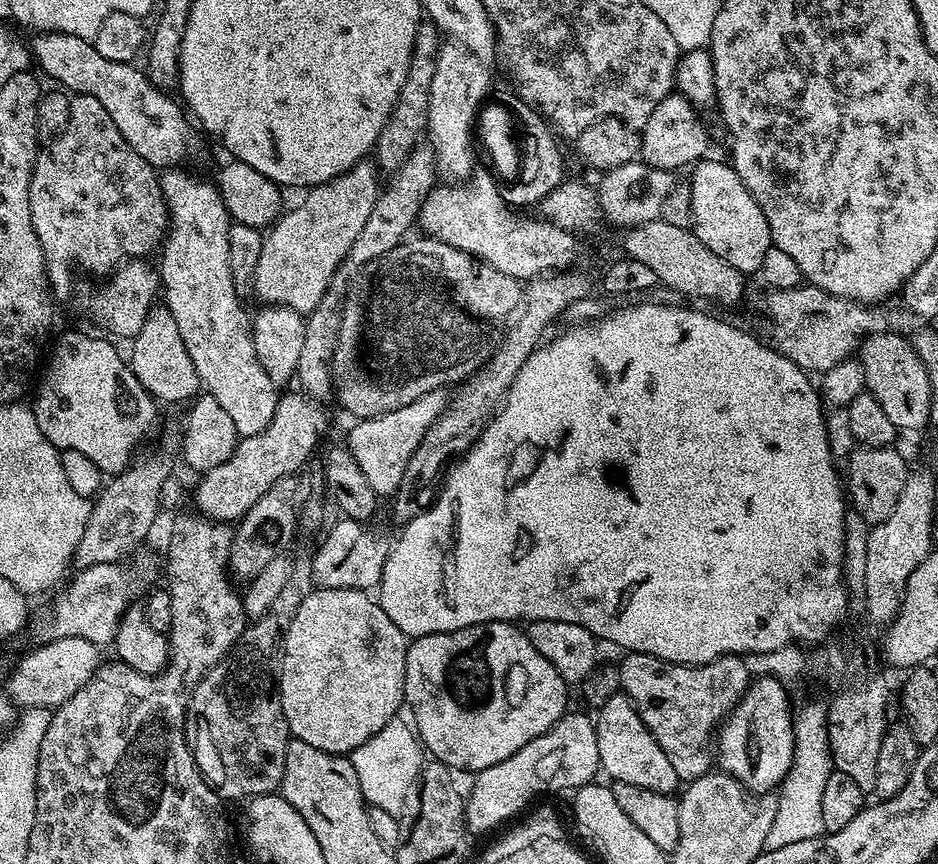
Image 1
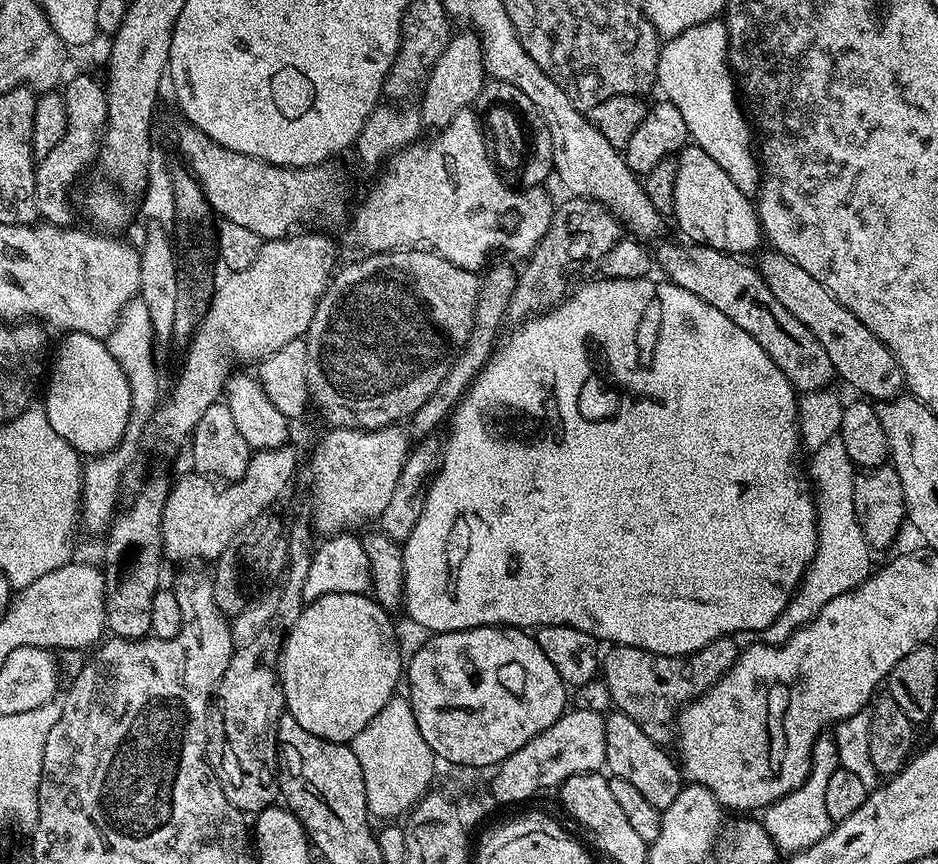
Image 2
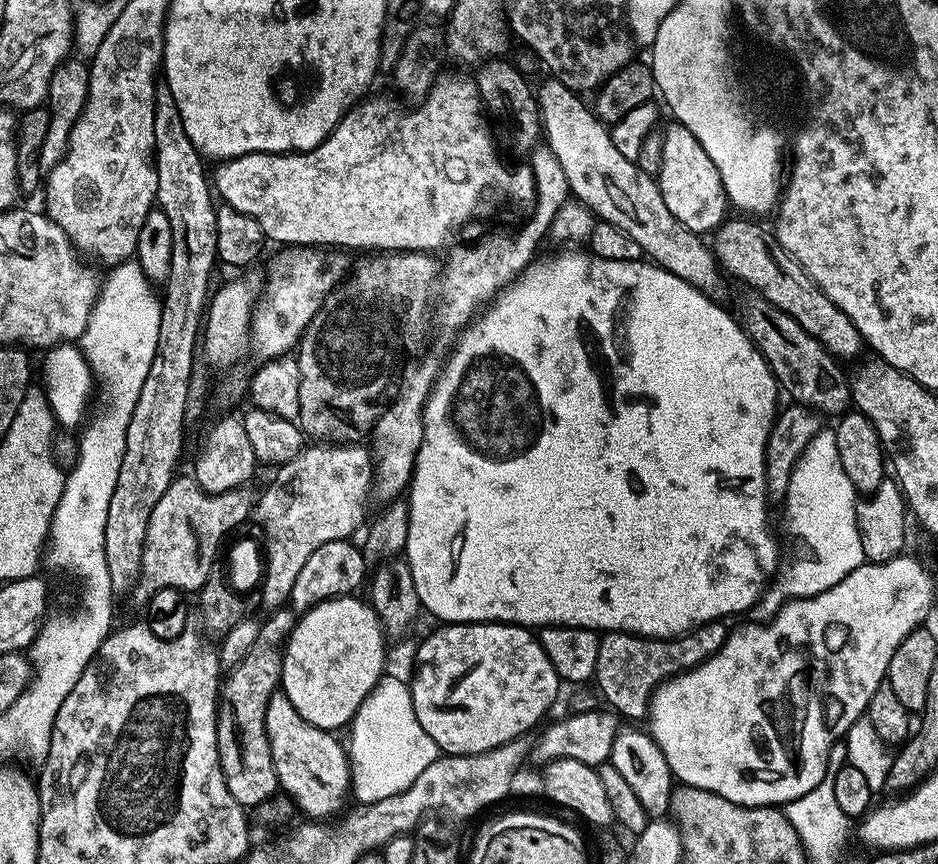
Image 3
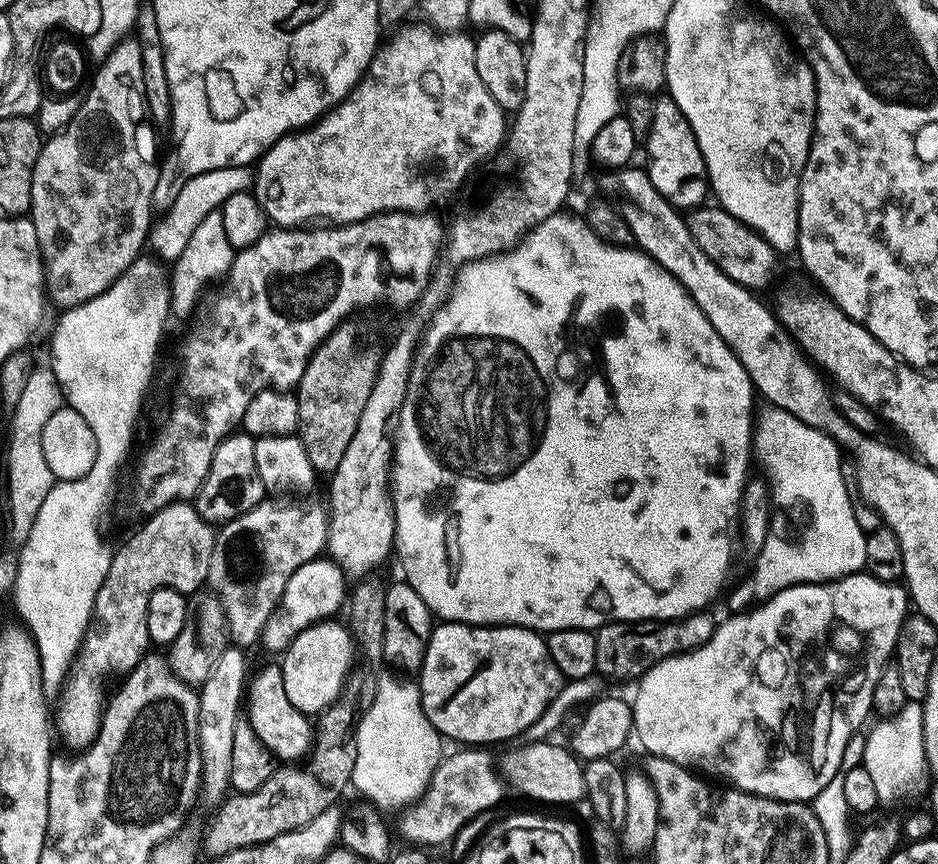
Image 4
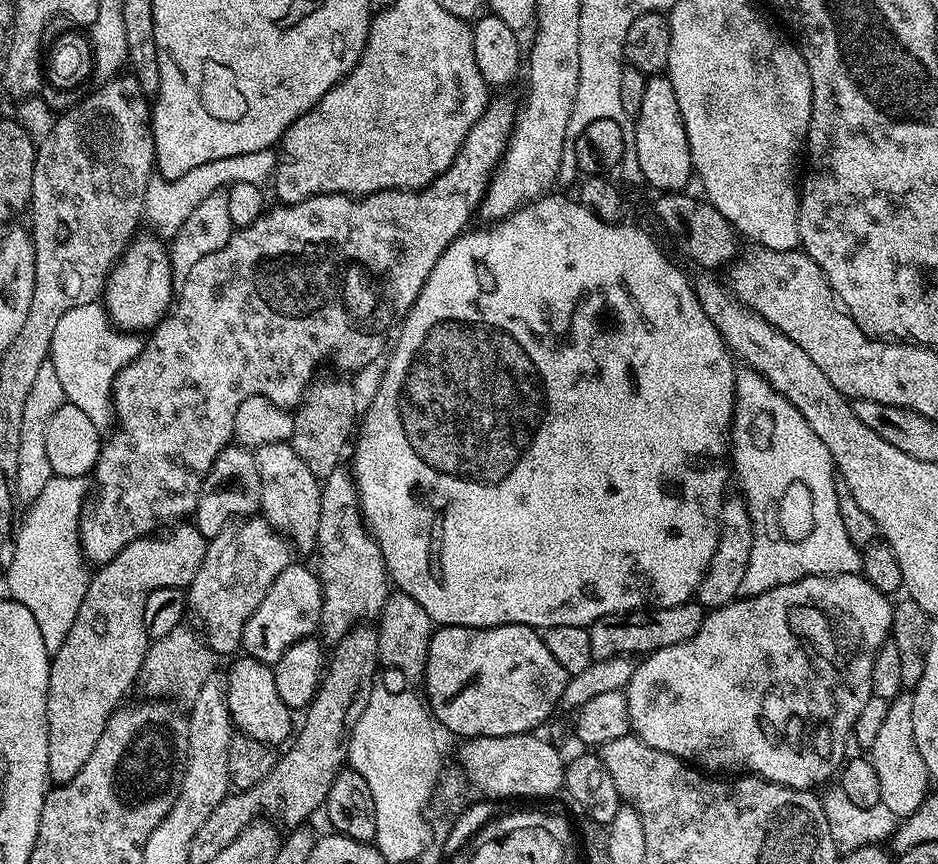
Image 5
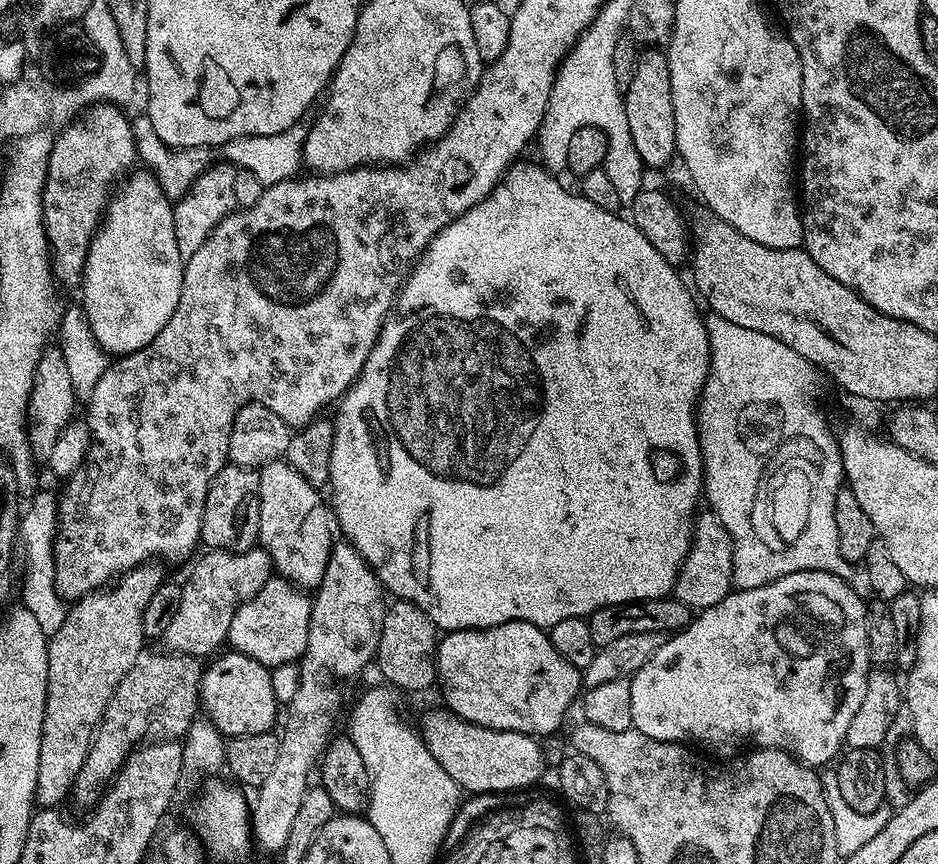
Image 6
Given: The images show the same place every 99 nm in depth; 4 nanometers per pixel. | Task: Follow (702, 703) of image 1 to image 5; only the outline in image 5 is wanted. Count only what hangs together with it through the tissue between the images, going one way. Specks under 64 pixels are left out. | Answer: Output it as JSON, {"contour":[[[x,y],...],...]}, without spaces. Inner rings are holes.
{"contour":[[[689,602],[670,606],[669,608],[649,607],[647,610],[635,612],[615,612],[598,618],[587,625],[590,634],[590,650],[593,661],[608,660],[611,656],[625,654],[651,654],[659,648],[685,644],[702,626],[706,609],[699,602]]]}

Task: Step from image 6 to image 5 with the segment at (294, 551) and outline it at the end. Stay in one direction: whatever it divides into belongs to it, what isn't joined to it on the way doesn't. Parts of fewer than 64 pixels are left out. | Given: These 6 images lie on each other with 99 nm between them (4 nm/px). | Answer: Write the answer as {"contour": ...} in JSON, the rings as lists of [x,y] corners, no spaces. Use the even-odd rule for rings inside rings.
{"contour":[[[291,443],[262,446],[255,449],[254,455],[260,472],[260,512],[264,519],[290,541],[297,553],[308,552],[311,548],[313,551],[319,538],[321,481],[310,474],[306,462],[298,458]]]}

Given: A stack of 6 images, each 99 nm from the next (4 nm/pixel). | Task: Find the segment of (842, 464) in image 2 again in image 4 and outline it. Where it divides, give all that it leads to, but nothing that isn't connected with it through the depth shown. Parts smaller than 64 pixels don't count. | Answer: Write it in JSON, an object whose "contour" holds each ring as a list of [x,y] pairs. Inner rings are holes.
{"contour":[[[771,406],[765,409],[763,471],[771,485],[771,507],[775,509],[774,515],[779,520],[814,520],[814,528],[806,538],[808,542],[804,542],[804,548],[788,546],[788,550],[770,550],[770,546],[765,545],[758,548],[752,573],[732,593],[727,593],[727,611],[732,614],[746,612],[795,584],[826,584],[829,580],[838,580],[842,576],[861,571],[866,565],[866,533],[858,526],[855,517],[857,505],[852,502],[848,484],[844,481],[844,472],[840,469],[840,445],[822,430],[811,428],[786,410]]]}

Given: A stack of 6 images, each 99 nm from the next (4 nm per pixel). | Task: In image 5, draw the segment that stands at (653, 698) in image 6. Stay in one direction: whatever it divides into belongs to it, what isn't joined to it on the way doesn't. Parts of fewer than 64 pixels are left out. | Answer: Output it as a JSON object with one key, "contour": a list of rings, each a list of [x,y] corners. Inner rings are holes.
{"contour":[[[837,574],[807,576],[778,586],[769,592],[737,598],[731,604],[713,608],[705,615],[702,626],[698,634],[694,634],[694,638],[690,638],[685,644],[659,648],[657,652],[645,655],[641,659],[644,661],[636,664],[626,689],[628,723],[631,731],[639,736],[642,742],[646,742],[646,746],[654,746],[654,750],[662,750],[666,754],[679,756],[681,760],[695,762],[704,770],[713,768],[716,771],[713,773],[716,774],[736,774],[743,770],[748,774],[763,774],[765,779],[785,784],[788,788],[815,789],[815,784],[823,785],[831,781],[845,763],[844,743],[849,739],[856,724],[856,715],[873,699],[872,663],[877,650],[889,639],[892,631],[892,605],[893,601],[885,593],[874,590],[872,583],[865,580],[863,575]]]}

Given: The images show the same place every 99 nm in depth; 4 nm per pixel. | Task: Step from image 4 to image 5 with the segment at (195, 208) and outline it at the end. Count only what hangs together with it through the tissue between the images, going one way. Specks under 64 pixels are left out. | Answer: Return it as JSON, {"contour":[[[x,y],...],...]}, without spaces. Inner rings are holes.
{"contour":[[[275,151],[251,152],[241,156],[230,158],[218,158],[206,162],[202,166],[194,166],[194,170],[186,170],[182,178],[177,180],[166,180],[163,176],[156,174],[148,182],[148,189],[144,195],[144,211],[148,219],[156,227],[155,235],[160,238],[173,238],[178,234],[182,222],[190,218],[194,206],[202,202],[211,192],[227,189],[238,182],[250,182],[251,184],[267,185],[273,179],[278,159]]]}

